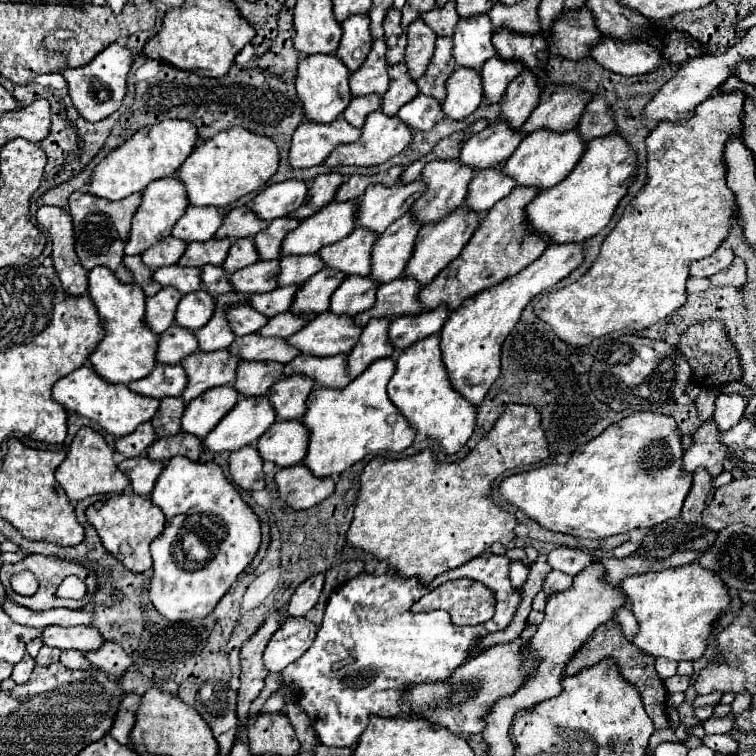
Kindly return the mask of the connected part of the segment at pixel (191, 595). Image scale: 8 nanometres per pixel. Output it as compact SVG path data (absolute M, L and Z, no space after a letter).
M172 457L150 495L166 515L166 529L150 545L154 577L150 599L170 621L206 617L214 611L260 547L260 519L226 479L220 465Z

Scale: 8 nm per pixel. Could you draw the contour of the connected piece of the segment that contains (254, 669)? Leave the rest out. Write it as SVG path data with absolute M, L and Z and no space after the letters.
M280 611L268 613L260 629L242 645L240 651L240 691L238 691L238 721L240 721L240 731L246 731L248 727L248 717L250 717L250 705L252 701L260 695L264 687L264 679L268 675L264 663L262 663L262 653L274 635L274 631L282 625L284 615Z

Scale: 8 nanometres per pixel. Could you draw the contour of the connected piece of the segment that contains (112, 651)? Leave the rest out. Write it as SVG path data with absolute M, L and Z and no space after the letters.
M106 641L106 645L98 649L98 653L86 653L86 657L94 667L102 669L104 673L108 673L108 677L116 679L120 679L132 667L132 659L126 655L126 651L112 641Z

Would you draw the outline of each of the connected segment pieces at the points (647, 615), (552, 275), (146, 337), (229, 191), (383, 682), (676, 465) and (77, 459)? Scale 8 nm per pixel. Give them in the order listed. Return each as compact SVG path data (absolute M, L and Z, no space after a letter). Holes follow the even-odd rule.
M698 561L626 577L622 589L626 591L632 603L632 613L640 625L640 631L632 643L646 655L666 657L672 661L702 659L708 639L712 637L714 621L730 607L730 593L724 581L710 569L704 569Z
M552 243L546 251L522 269L518 275L504 279L494 285L494 289L484 289L478 297L464 301L454 313L450 313L448 321L442 327L442 357L444 365L452 377L454 389L458 389L472 405L480 405L490 385L500 375L500 353L502 343L514 325L520 319L522 309L528 301L540 291L556 285L560 279L568 277L580 263L584 261L584 245L582 243Z
M94 267L88 275L90 285L88 293L94 299L94 305L100 315L100 323L106 329L104 339L96 347L96 351L88 357L88 363L96 369L96 373L110 383L132 383L146 377L156 365L156 349L158 335L146 323L146 295L138 283L120 283L114 273L106 267Z
M230 127L200 143L180 167L178 177L188 189L190 205L226 207L240 197L260 189L276 173L278 163L280 153L270 137L246 131L242 127Z
M480 555L456 569L439 575L427 586L422 585L416 577L402 577L402 575L398 575L396 569L388 569L382 575L364 571L364 573L356 575L354 579L346 581L340 589L336 589L328 599L324 621L322 621L322 627L318 629L318 635L316 635L312 647L300 659L290 663L282 671L284 681L294 681L302 687L298 701L306 709L306 713L312 721L312 727L318 733L320 743L326 747L354 747L358 743L362 731L366 729L370 715L382 715L382 717L406 715L406 717L410 717L410 713L414 713L414 709L410 707L410 701L406 697L414 685L450 681L454 671L464 665L462 663L462 647L466 647L466 643L468 643L468 641L462 641L462 639L468 639L464 635L470 635L470 639L476 639L476 641L472 641L472 645L476 645L480 637L506 629L510 625L510 621L514 619L514 613L522 601L522 595L516 587L512 587L508 571L510 571L510 559L506 555L488 555L488 557ZM463 577L482 581L486 587L490 587L494 591L496 615L490 621L466 629L466 627L454 625L446 611L430 611L430 613L412 613L410 611L410 607L416 601L419 601L434 588L446 581ZM344 659L354 659L354 663L348 663L348 665L336 669L334 665Z
M632 413L622 421L610 425L594 441L574 451L564 465L544 465L524 473L506 477L500 483L502 497L522 509L530 519L538 521L550 531L568 533L584 539L602 539L628 533L636 527L654 527L668 519L678 519L682 503L690 491L692 475L682 467L684 449L680 445L680 431L672 417L660 413Z
M82 427L76 433L64 463L56 471L56 481L66 491L68 499L72 503L78 503L78 501L82 501L90 495L98 495L98 493L122 493L130 485L130 479L114 463L114 451L106 445L104 437L90 427Z

